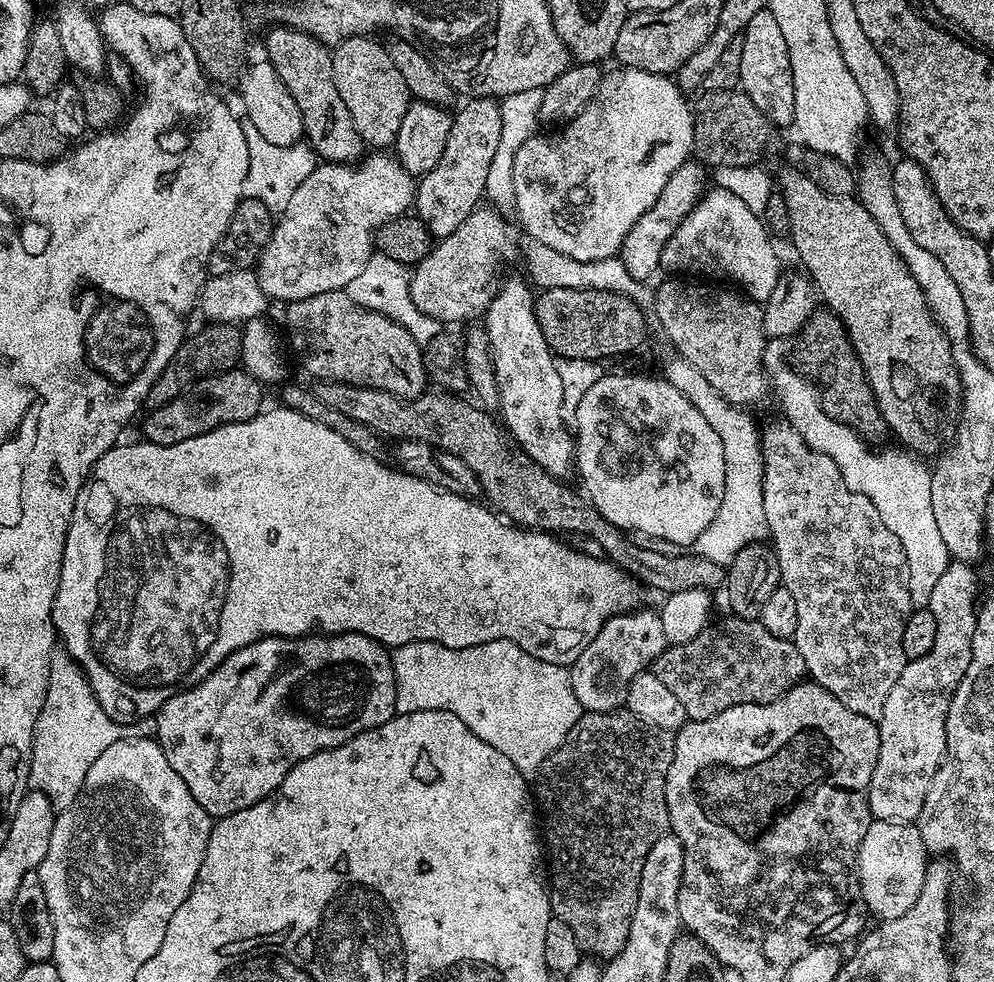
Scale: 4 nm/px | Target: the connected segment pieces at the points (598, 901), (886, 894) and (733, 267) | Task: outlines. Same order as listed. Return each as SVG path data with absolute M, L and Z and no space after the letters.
M627 710L584 712L570 734L566 734L562 746L558 746L535 773L534 803L542 825L542 844L546 849L546 880L550 885L552 914L574 930L581 953L589 957L604 962L611 960L624 949L630 934L631 911L616 911L624 904L623 888L627 884L627 907L638 906L646 854L650 854L650 846L669 831L666 778L674 758L675 741L670 730L650 726Z
M873 819L866 834L862 838L862 846L858 850L856 859L856 873L860 879L862 898L866 902L869 913L877 921L890 918L902 918L906 910L910 910L918 902L918 894L922 894L924 879L928 876L928 862L930 853L924 849L922 834L916 829L915 823L898 820Z
M712 186L700 197L694 210L690 210L690 214L686 214L686 218L678 226L678 230L674 230L670 242L666 242L666 246L662 250L660 268L668 271L668 274L697 272L700 275L697 277L700 278L721 276L724 280L733 280L734 283L741 284L741 286L736 286L743 289L751 299L760 302L773 293L782 275L780 260L776 257L776 248L772 243L774 243L773 237L761 217L752 212L750 206L746 206L746 202L742 202L742 198L738 198L738 194L734 194L728 188Z

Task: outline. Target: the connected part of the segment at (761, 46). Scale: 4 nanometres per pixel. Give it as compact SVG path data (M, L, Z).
M766 6L752 18L742 33L742 74L740 88L762 110L762 114L777 129L789 127L794 118L794 74L790 70L790 50L786 50L786 37L782 35L774 14Z

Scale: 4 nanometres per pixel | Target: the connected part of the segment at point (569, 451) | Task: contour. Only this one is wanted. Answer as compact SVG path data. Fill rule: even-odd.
M512 276L505 284L503 281L497 287L496 297L490 302L488 311L482 317L482 327L488 335L499 386L500 416L507 433L521 451L527 453L552 476L564 478L568 472L571 473L574 464L575 441L571 431L564 429L562 424L561 414L566 406L562 394L562 378L558 375L557 359L550 351L546 338L542 338L542 326L538 326L533 289L529 281L521 276Z

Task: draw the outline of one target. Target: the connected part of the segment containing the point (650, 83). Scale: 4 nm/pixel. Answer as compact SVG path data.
M616 66L612 73L605 75L600 81L600 89L595 98L588 103L580 113L559 130L548 130L545 136L534 134L518 149L518 155L514 157L514 194L516 195L515 215L520 216L520 224L529 233L531 239L550 246L550 250L558 250L567 254L570 258L578 258L580 262L594 262L602 258L610 258L617 255L634 222L658 202L658 194L662 194L662 186L670 182L670 174L678 170L693 155L692 143L694 142L694 108L689 98L682 91L677 81L671 75L650 74L641 68L626 68Z

